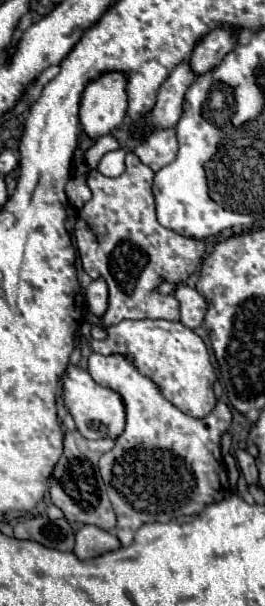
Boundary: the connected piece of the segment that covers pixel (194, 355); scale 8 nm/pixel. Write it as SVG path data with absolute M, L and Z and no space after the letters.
M141 319L141 321L121 321L105 329L105 339L92 340L95 353L101 355L131 355L135 367L141 375L149 377L161 391L161 395L171 401L185 415L201 419L209 415L215 405L213 381L215 371L207 353L207 347L199 335L195 335L189 327L179 321L163 321L163 319Z

